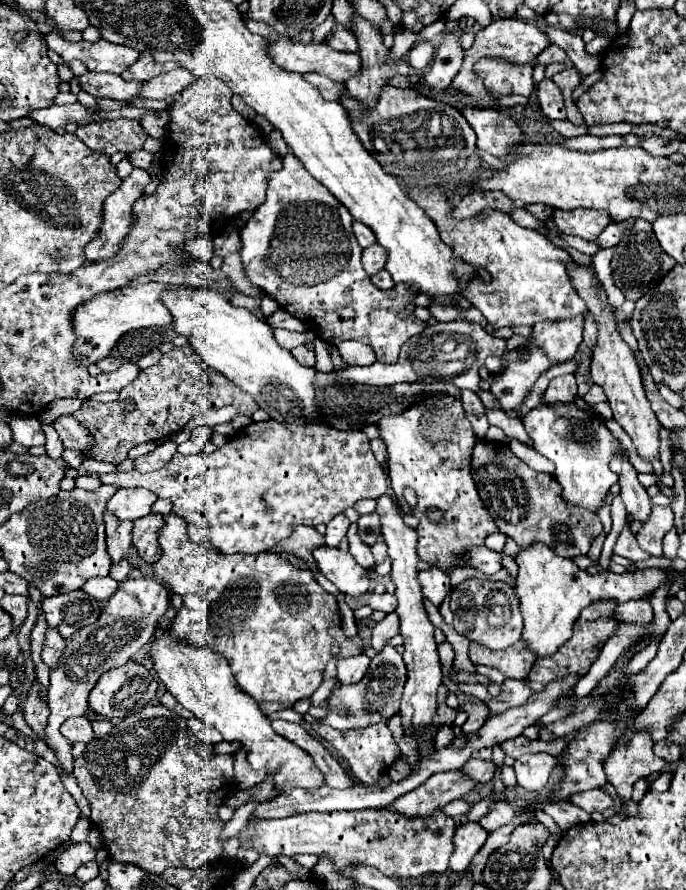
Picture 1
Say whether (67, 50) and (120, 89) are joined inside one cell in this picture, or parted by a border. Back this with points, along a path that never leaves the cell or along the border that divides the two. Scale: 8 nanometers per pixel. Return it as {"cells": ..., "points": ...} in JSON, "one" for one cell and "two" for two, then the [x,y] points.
{"cells":"two","points":[[89,71],[122,75]]}

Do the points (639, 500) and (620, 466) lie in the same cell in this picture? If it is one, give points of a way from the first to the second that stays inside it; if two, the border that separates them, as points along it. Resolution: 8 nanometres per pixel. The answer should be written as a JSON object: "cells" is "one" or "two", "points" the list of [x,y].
{"cells":"one","points":[[641,497]]}

